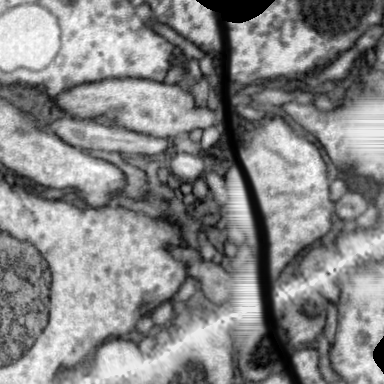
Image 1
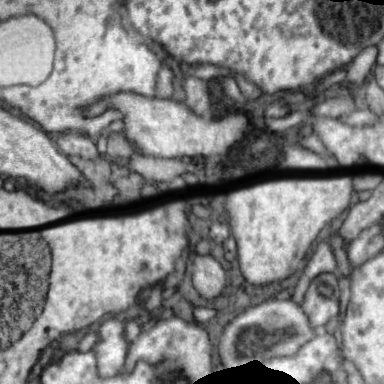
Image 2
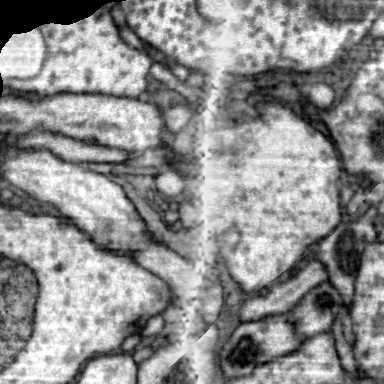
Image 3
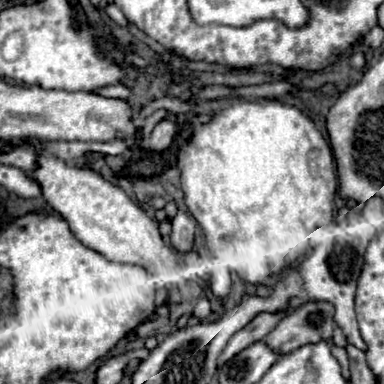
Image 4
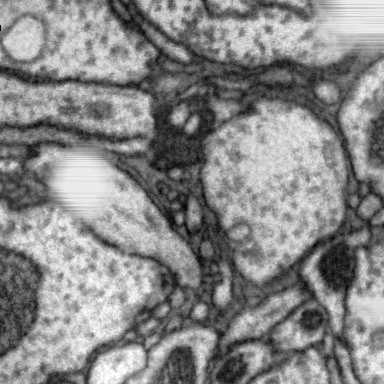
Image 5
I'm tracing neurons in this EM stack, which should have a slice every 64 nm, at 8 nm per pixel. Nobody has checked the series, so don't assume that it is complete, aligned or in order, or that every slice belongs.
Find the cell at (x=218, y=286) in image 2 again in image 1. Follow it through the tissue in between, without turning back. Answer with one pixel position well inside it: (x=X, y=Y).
(x=216, y=281)

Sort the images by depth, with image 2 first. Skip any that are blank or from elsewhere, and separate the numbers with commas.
2, 1, 3, 5, 4

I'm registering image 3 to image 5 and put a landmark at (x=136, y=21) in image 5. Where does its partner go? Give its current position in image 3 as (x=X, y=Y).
(x=129, y=34)

